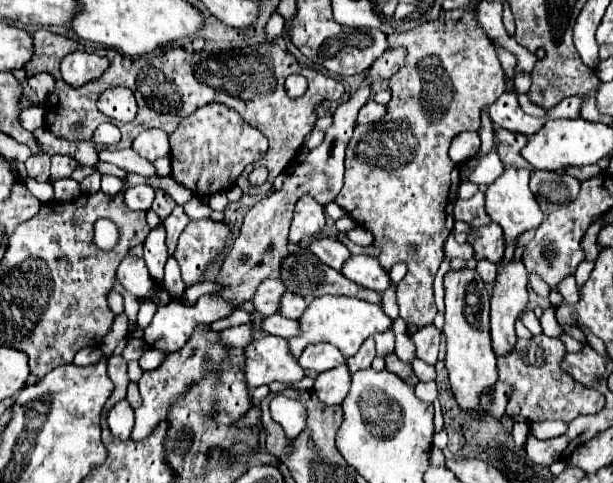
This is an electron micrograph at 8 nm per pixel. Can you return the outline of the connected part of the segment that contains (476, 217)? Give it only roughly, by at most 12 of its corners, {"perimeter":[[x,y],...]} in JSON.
{"perimeter":[[485,195],[457,199],[455,219],[469,225],[477,261],[497,263],[503,231],[485,213]]}

